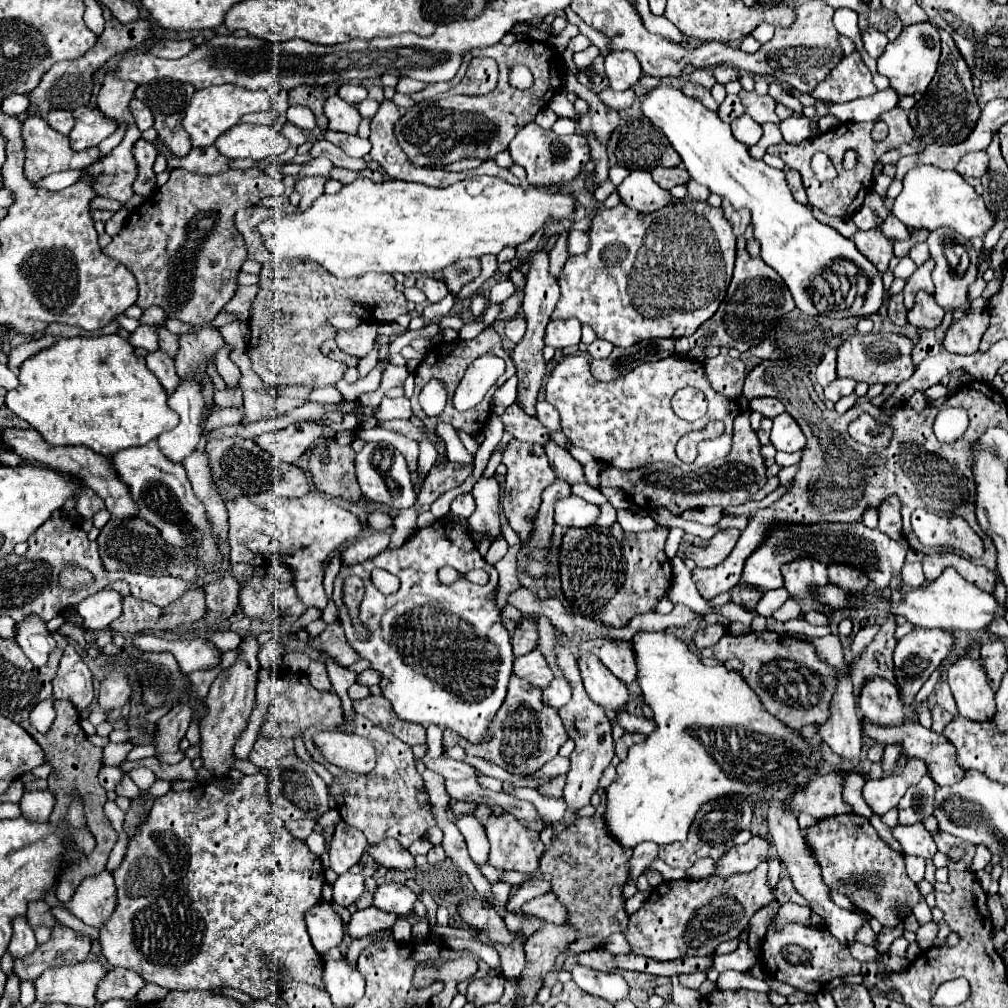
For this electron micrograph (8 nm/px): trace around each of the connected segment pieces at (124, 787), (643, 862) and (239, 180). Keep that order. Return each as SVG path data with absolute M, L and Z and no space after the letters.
M125 775L125 777L123 777L123 781L117 785L115 793L117 793L117 795L123 795L123 797L137 797L141 791L139 791L139 787L131 781L131 777L129 777L129 775Z
M643 841L633 849L629 859L629 881L637 881L645 867L649 867L659 857L659 845L653 841Z
M257 167L231 169L225 175L213 177L171 169L169 181L131 213L125 227L103 249L107 257L125 263L135 275L139 285L137 305L143 311L157 305L165 311L167 319L179 319L197 329L179 335L179 351L173 361L179 377L195 373L207 401L213 399L213 381L203 365L223 345L223 337L219 329L211 327L211 321L233 297L235 277L247 259L245 241L235 229L233 217L239 209L257 205L263 197L283 193L283 183Z

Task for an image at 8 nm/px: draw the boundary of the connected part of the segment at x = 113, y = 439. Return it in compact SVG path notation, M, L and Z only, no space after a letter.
M101 335L101 337L73 337L73 339L61 339L57 341L55 345L39 351L37 355L33 355L31 359L23 361L21 365L21 371L19 371L19 387L9 391L7 397L5 397L5 403L7 407L19 415L21 419L25 419L33 429L37 429L41 433L41 437L47 441L47 443L55 443L55 445L87 445L91 447L95 453L99 455L115 455L117 451L121 449L127 449L127 447L135 447L135 445L145 445L153 439L157 439L161 433L177 427L179 423L179 415L173 413L169 407L167 407L167 393L165 389L161 387L159 379L145 367L145 359L141 357L135 357L133 355L133 347L127 343L127 339L119 337L119 335Z

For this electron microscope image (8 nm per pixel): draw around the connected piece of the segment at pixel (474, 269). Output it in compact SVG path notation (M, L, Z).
M467 258L457 262L453 267L447 267L443 273L445 283L451 291L451 295L457 295L461 287L469 281L473 281L479 275L479 258Z

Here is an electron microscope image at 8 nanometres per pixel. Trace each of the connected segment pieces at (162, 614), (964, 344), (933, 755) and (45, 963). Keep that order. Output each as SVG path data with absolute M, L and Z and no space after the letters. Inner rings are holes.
M189 591L169 607L153 607L133 597L123 599L123 613L109 627L121 635L135 635L141 631L169 631L179 625L191 625L205 615L205 591Z
M969 309L969 315L961 319L961 323L953 323L945 335L943 347L949 353L957 355L973 355L979 347L979 341L989 325L989 313Z
M907 709L907 719L901 727L877 727L869 721L865 721L863 727L873 739L877 739L877 743L883 743L883 745L885 743L903 743L903 751L907 753L907 757L925 759L925 763L929 763L929 769L931 769L931 779L937 785L953 785L965 777L965 769L957 763L957 751L949 743L949 739L945 739L945 735L941 735L941 733L935 733L931 729L925 729L925 727L913 723L909 709Z
M55 925L51 939L33 951L29 959L15 959L15 975L21 981L35 981L43 971L85 961L91 951L91 939L69 927Z

